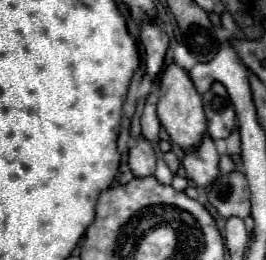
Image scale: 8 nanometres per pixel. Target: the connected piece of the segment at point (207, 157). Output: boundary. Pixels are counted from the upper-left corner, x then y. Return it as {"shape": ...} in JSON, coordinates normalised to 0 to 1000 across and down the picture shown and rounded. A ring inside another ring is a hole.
{"shape":[[[771,523],[733,585],[695,592],[688,638],[703,654],[703,685],[726,692],[741,723],[786,715],[823,677],[823,585],[808,569],[808,546]]]}

